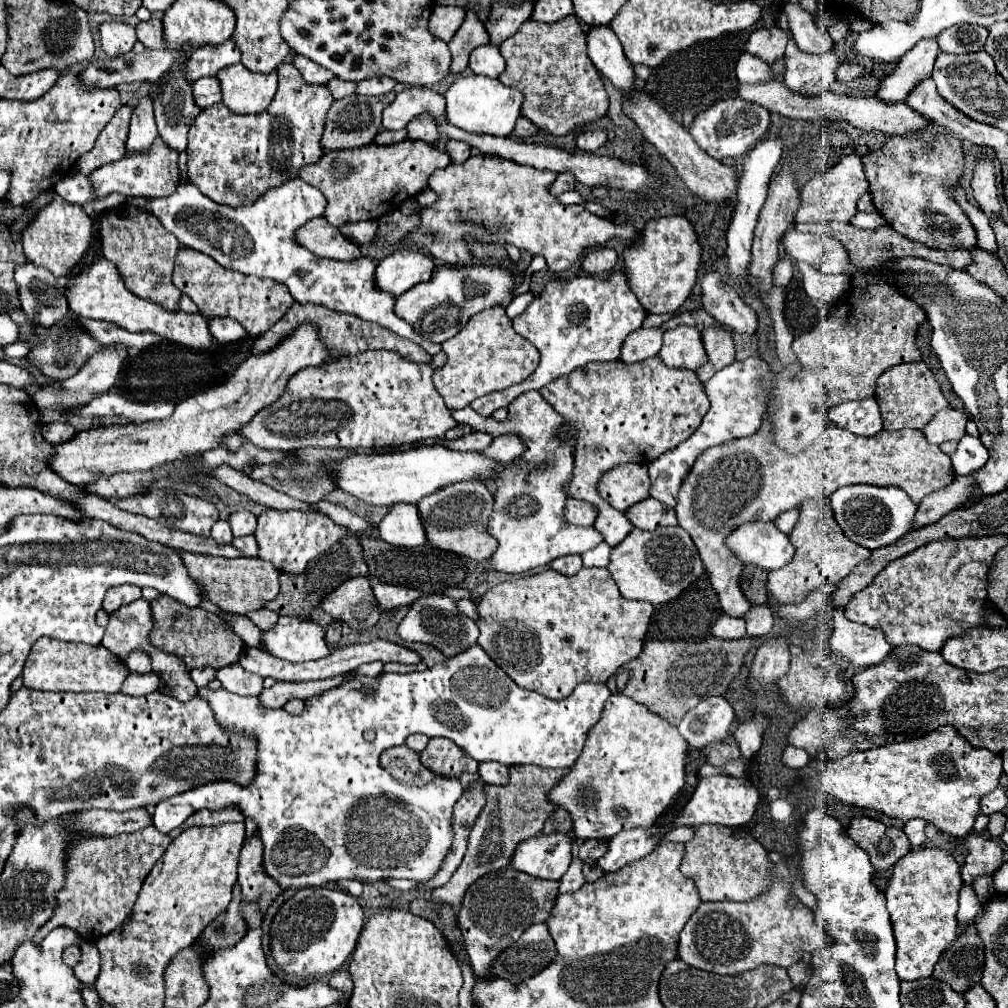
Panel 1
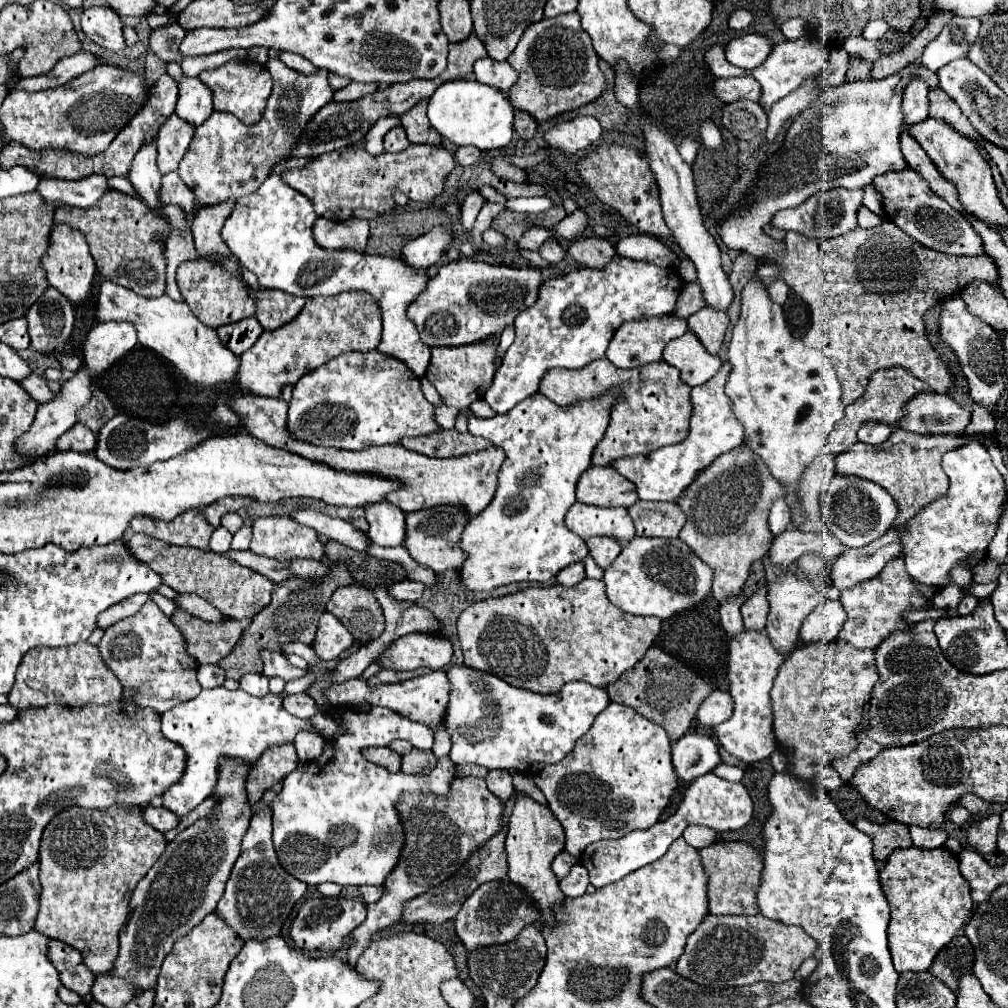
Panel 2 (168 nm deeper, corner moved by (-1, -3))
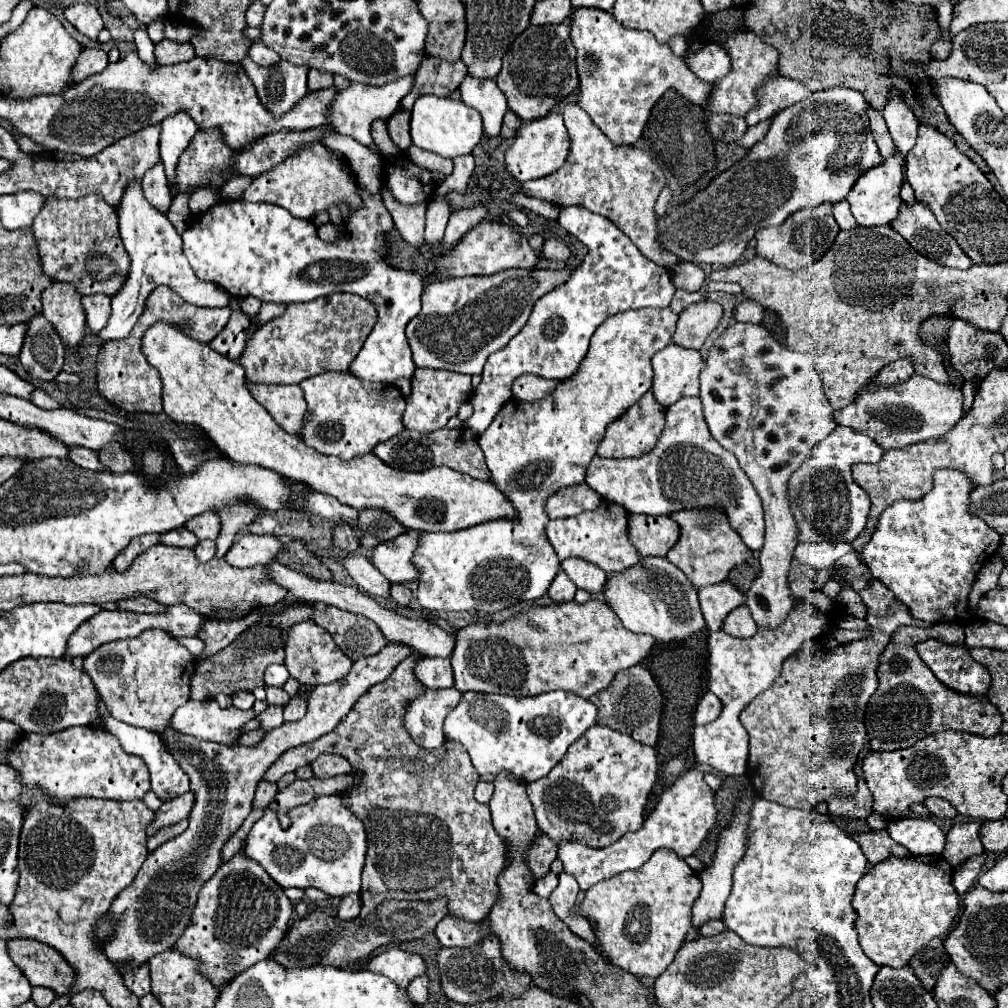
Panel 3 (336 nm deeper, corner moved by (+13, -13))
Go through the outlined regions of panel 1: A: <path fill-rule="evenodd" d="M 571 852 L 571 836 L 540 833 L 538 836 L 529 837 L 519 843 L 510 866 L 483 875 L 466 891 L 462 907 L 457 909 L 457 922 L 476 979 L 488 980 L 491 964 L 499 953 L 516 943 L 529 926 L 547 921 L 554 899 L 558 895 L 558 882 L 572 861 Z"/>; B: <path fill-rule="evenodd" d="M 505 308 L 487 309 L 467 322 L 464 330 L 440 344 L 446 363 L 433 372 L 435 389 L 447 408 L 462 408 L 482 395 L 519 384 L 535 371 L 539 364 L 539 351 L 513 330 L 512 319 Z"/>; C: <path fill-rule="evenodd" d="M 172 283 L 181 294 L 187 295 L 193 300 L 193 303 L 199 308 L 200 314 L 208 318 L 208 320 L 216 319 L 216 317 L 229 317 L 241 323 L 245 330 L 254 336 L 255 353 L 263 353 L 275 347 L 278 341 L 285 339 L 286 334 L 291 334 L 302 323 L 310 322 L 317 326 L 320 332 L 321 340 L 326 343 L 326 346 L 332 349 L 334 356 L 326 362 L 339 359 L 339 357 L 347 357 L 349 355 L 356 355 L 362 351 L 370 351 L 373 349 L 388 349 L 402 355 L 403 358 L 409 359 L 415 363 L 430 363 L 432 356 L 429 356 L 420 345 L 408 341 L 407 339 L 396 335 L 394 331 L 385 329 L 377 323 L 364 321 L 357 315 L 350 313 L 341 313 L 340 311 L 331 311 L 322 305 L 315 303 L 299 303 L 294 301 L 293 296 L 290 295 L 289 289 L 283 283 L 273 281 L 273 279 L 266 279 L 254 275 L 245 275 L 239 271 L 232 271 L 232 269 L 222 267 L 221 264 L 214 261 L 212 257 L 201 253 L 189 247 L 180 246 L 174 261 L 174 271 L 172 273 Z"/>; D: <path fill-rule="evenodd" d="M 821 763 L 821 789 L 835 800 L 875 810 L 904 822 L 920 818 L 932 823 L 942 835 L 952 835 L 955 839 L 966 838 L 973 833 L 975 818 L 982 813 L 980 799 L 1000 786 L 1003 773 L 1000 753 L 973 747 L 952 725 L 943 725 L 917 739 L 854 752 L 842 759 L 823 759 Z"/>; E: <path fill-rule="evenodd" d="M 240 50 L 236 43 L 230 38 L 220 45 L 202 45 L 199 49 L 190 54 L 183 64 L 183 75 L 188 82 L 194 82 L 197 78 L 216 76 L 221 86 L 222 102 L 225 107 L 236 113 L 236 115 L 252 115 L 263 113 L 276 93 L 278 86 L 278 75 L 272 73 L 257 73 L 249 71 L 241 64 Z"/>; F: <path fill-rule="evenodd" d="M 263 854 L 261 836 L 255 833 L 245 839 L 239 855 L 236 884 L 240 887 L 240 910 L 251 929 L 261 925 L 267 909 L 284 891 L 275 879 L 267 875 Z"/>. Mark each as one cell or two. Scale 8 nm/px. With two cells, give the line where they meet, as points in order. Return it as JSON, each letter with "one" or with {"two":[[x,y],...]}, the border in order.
{"A":{"two":[[509,866],[513,866],[533,876],[558,881]]},"B":"one","C":{"two":[[294,302],[271,326],[255,337]]},"D":"one","E":{"two":[[240,62],[228,64],[219,70],[216,75]]},"F":{"two":[[239,899],[254,902],[262,916]]}}

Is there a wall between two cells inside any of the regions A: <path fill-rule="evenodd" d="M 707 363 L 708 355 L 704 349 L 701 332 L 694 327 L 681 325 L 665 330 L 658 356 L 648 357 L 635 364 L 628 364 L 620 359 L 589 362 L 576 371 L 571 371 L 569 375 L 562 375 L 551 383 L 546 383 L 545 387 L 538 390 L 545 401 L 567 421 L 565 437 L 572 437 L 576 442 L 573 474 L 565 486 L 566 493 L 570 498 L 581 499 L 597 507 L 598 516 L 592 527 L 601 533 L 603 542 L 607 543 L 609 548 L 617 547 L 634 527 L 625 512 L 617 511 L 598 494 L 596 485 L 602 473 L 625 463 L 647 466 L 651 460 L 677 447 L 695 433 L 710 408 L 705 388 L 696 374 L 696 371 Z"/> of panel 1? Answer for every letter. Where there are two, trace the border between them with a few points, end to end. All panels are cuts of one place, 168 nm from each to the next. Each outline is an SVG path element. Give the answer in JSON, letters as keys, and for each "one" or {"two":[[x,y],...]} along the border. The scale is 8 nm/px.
{"A":{"two":[[657,356],[669,367],[689,368],[695,372]]}}

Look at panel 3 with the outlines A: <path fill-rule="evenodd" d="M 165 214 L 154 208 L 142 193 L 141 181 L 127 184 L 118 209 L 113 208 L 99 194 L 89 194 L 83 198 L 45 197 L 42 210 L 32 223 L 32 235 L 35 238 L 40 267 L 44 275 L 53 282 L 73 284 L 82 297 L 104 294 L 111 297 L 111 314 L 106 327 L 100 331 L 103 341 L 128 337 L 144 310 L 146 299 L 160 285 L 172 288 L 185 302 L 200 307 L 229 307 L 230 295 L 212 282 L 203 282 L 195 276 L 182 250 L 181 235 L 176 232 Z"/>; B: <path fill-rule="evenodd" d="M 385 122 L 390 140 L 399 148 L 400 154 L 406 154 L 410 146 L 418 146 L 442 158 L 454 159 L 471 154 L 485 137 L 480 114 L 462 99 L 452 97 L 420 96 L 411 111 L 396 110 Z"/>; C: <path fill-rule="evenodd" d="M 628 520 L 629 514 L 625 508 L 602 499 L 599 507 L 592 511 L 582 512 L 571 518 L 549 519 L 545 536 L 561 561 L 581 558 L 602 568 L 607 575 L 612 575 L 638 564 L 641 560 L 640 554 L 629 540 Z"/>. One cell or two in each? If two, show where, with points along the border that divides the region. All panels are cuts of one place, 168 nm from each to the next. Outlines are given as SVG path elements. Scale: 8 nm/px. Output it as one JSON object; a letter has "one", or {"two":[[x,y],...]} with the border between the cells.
{"A":{"two":[[117,209],[118,233],[129,258],[129,266],[127,276],[122,285],[111,297]]},"B":{"two":[[411,111],[409,135],[413,145]]},"C":"one"}

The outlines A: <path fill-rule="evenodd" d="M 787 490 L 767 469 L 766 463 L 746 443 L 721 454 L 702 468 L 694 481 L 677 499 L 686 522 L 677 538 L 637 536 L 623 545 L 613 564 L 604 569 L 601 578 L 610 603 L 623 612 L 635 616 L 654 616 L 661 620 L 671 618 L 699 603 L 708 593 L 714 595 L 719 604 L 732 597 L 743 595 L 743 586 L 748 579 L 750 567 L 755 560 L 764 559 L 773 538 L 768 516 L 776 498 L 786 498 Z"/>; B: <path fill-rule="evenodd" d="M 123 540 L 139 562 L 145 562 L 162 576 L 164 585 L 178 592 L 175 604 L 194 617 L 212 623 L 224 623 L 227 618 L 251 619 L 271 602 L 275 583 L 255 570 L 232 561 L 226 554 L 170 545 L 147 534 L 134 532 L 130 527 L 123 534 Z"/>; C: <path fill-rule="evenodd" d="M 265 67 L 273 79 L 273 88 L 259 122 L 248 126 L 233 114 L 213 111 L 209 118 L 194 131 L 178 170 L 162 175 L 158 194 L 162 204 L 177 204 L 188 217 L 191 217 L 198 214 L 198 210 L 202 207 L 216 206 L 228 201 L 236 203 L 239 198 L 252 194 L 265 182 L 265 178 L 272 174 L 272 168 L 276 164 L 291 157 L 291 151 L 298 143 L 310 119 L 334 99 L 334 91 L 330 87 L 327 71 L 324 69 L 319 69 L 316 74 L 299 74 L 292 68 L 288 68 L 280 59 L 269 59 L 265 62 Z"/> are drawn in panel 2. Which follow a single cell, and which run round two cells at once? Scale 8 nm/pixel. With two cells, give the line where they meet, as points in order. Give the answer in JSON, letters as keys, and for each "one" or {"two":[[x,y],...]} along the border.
{"A":{"two":[[678,537],[711,569],[711,592]]},"B":{"two":[[179,595],[183,593],[199,595],[227,617]]},"C":{"two":[[177,171],[179,177],[193,193],[193,214]]}}

